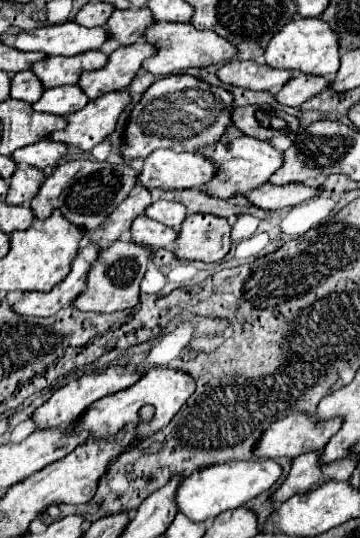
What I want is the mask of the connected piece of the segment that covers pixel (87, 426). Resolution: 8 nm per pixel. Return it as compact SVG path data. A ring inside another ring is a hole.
M151 368L145 372L145 376L135 382L133 386L125 388L123 392L115 392L113 396L105 396L97 402L91 404L91 408L79 418L79 422L75 424L77 430L89 430L91 432L91 438L101 438L105 434L115 434L119 432L121 428L125 428L127 424L135 424L137 426L137 432L143 438L147 438L149 434L153 432L159 432L163 426L169 424L169 420L175 416L175 412L181 410L181 406L185 404L185 400L189 400L189 396L195 392L195 380L179 370L179 368ZM143 406L155 406L155 416L153 420L149 422L143 422L139 418L139 410Z

